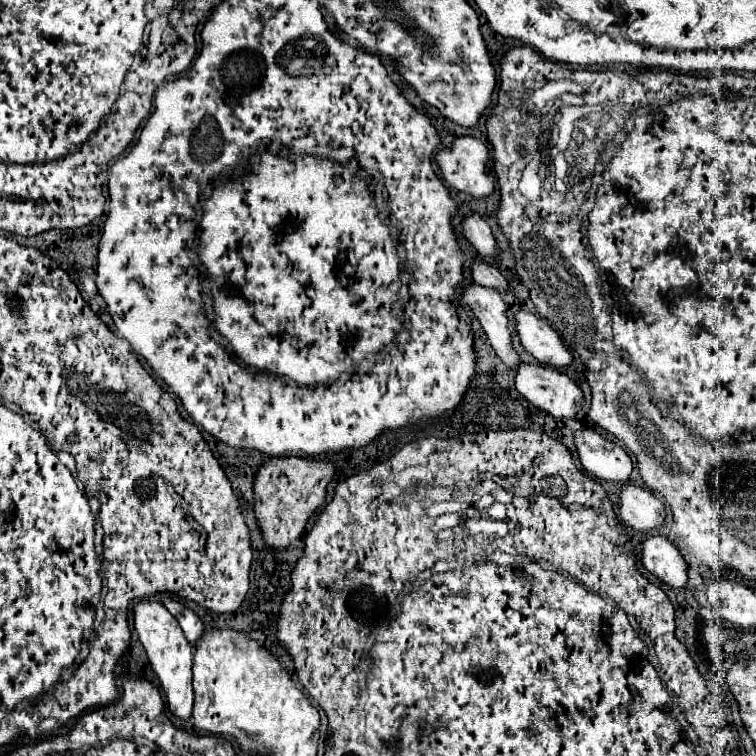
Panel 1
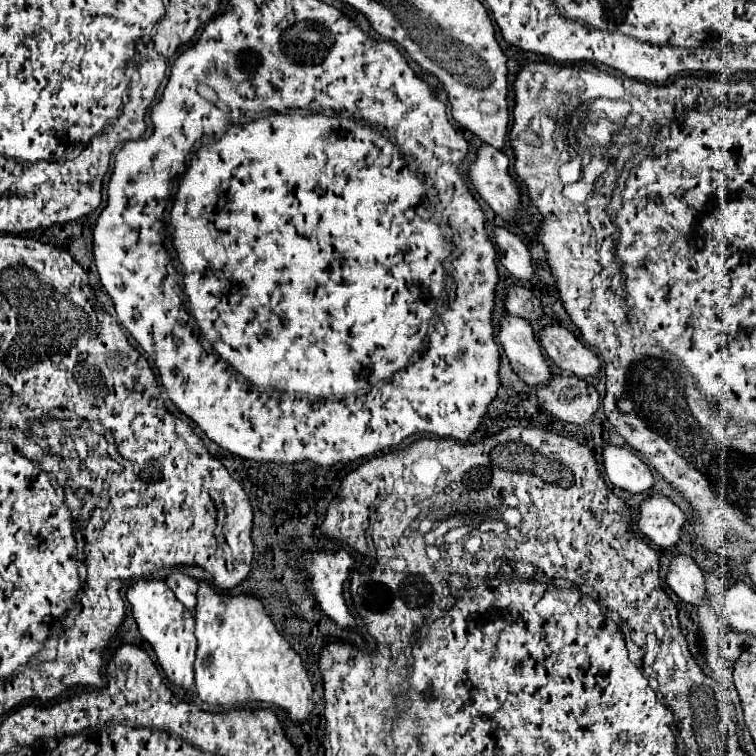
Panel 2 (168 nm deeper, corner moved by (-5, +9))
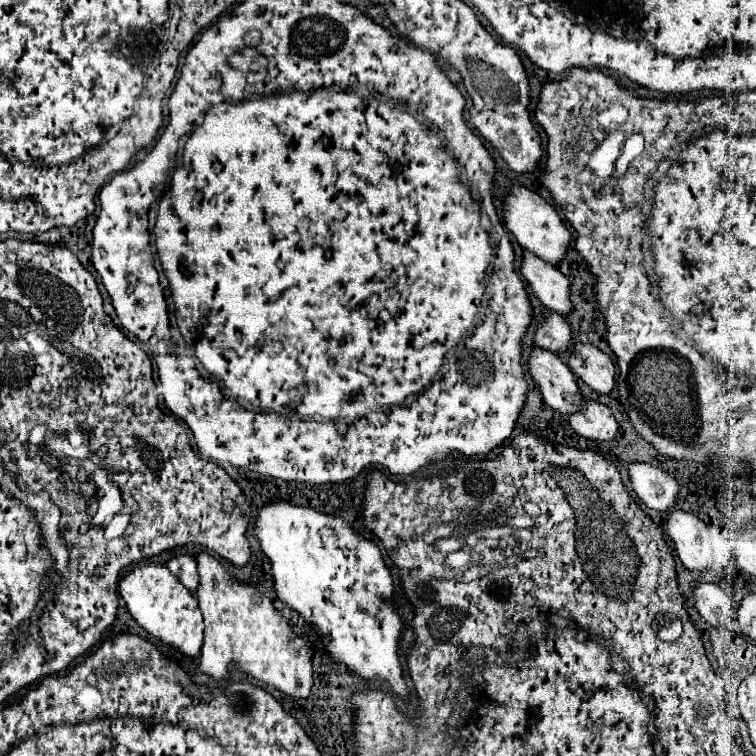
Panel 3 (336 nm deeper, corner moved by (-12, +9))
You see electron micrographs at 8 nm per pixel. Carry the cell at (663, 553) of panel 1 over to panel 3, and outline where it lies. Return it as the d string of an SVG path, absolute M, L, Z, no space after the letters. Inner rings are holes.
M702 583L694 591L696 609L712 627L728 627L734 617L734 601L714 583Z

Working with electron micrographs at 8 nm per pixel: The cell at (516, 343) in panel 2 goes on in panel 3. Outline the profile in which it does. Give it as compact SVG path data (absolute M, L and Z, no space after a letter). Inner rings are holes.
M534 347L528 367L530 367L530 375L540 385L544 401L554 411L562 413L566 419L570 417L570 413L582 411L584 397L580 393L580 387L570 367L564 365L558 359L558 355Z

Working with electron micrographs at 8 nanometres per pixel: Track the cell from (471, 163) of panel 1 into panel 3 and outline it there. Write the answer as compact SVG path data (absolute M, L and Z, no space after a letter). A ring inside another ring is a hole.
M516 185L516 187L512 187L510 195L506 195L506 199L504 199L504 219L506 219L508 231L516 237L516 241L526 251L534 253L536 257L540 257L542 261L546 261L554 267L560 265L560 261L564 259L564 255L572 243L572 233L548 201L544 201L538 193Z

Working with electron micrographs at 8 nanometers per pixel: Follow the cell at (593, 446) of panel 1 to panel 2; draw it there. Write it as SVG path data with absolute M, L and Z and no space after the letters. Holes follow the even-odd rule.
M603 445L601 457L609 481L631 493L647 493L653 487L649 467L629 449L619 445Z

